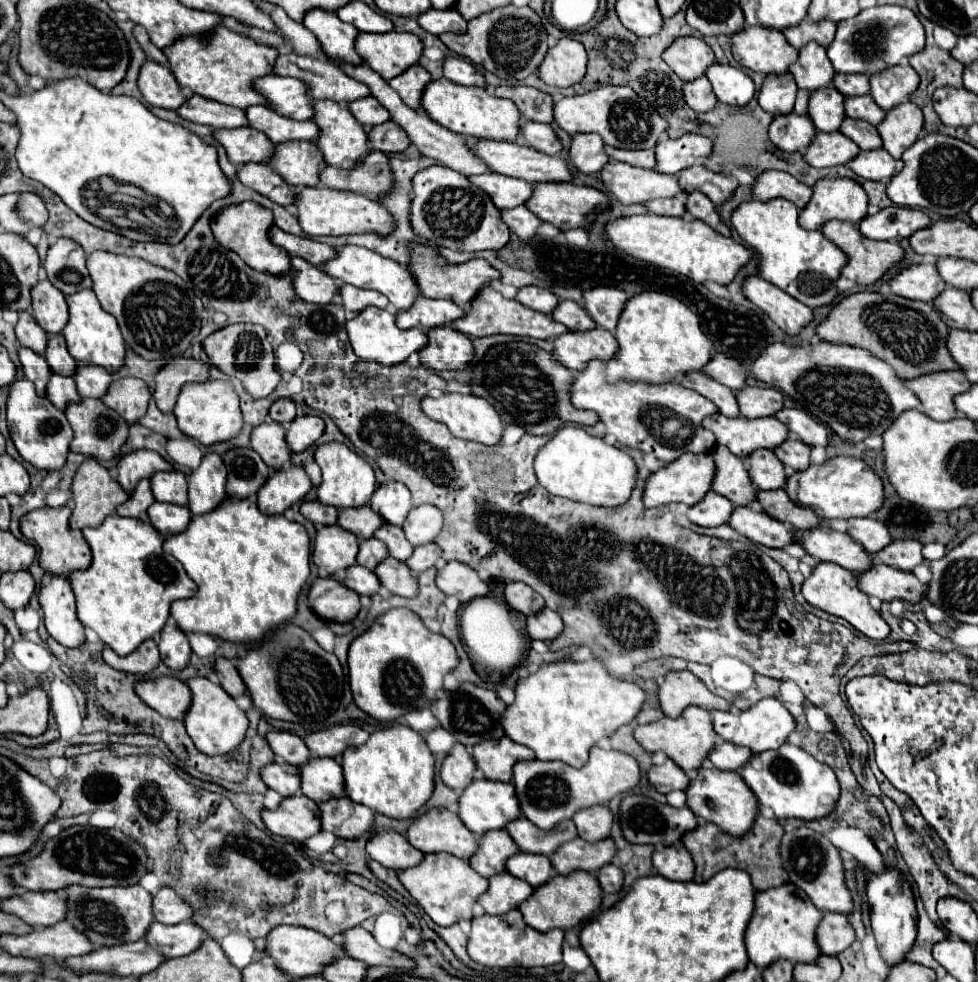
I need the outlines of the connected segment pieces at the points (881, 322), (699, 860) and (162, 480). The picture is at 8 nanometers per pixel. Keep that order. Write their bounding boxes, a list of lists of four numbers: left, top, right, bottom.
[[815,292,959,380],[681,816,789,890],[151,470,187,506]]

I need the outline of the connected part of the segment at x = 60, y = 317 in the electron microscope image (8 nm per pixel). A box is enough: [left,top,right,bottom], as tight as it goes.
[31,280,69,334]

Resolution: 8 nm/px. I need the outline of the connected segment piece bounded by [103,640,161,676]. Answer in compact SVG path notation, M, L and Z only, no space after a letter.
M145 640L131 656L125 656L125 658L117 656L111 648L105 648L103 660L115 670L121 670L121 672L127 672L127 674L139 674L139 676L149 674L161 662L155 640Z

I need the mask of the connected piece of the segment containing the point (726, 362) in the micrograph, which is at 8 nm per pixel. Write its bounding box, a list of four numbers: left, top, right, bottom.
[703,352,745,390]

